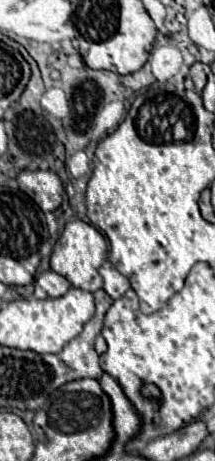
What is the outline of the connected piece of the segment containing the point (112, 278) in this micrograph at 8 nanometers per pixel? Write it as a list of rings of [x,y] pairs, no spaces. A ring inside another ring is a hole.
[[[104,262],[100,266],[100,276],[104,278],[104,290],[108,292],[110,298],[120,298],[128,288],[130,288],[130,282],[126,276],[122,276],[112,264]]]

